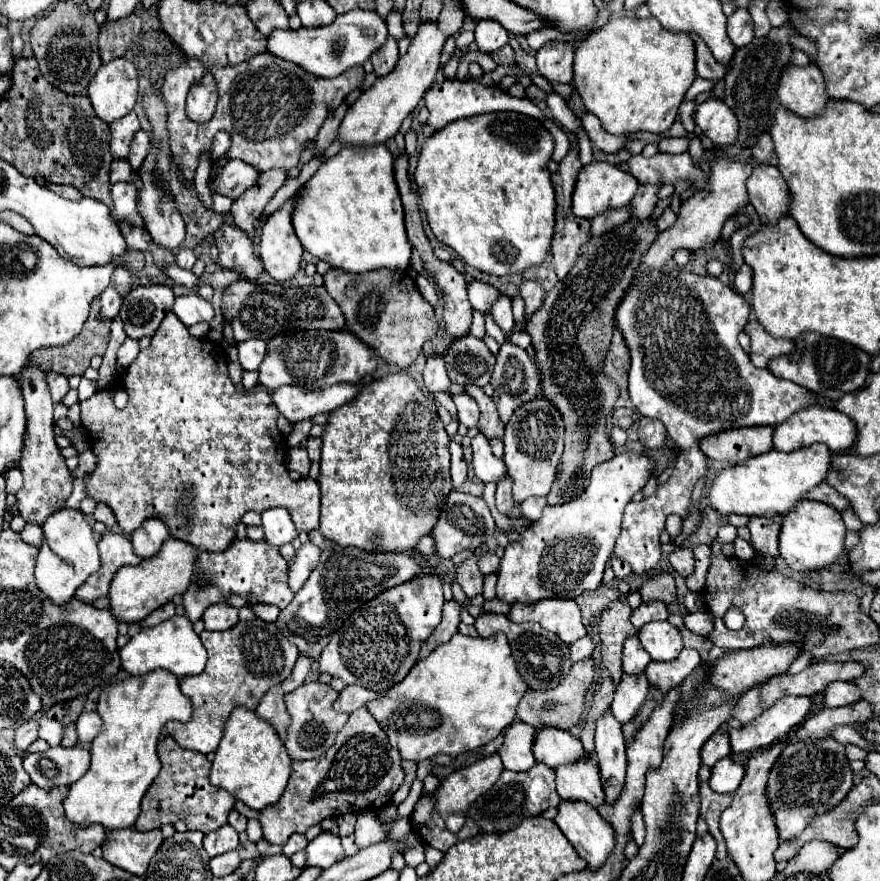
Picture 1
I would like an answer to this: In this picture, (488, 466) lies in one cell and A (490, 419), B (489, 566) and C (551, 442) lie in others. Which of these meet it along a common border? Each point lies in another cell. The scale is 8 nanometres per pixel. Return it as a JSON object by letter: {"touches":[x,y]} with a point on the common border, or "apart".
{"A":{"touches":[484,435]},"B":"apart","C":{"touches":[505,466]}}

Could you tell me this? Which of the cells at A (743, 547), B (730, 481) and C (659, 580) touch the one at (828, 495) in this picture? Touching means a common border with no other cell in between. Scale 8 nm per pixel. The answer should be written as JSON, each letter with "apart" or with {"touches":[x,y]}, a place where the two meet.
{"A":"apart","B":{"touches":[812,488]},"C":"apart"}

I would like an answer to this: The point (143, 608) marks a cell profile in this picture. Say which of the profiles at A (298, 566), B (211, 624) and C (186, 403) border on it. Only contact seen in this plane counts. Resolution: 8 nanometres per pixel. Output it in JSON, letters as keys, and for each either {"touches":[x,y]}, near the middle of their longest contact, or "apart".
{"A":"apart","B":"apart","C":{"touches":[185,542]}}

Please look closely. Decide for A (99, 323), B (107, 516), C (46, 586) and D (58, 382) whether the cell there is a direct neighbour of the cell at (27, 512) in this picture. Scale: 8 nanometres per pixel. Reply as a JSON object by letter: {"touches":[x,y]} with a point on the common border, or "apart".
{"A":{"touches":[36,364]},"B":"apart","C":{"touches":[50,513]},"D":{"touches":[49,388]}}

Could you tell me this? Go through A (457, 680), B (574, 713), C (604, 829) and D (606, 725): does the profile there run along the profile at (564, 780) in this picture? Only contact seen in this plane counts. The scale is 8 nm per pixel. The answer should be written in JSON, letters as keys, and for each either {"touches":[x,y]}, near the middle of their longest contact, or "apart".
{"A":"apart","B":"apart","C":{"touches":[583,801]},"D":{"touches":[600,776]}}

